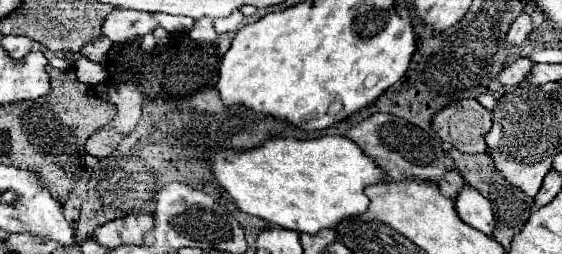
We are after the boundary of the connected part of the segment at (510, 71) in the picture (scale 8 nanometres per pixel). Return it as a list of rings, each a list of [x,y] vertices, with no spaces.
[[[520,57],[520,59],[516,59],[510,67],[502,69],[502,73],[498,73],[498,81],[500,81],[504,87],[516,87],[516,85],[520,85],[520,83],[528,77],[532,65],[534,65],[534,63],[532,63],[530,59]]]

